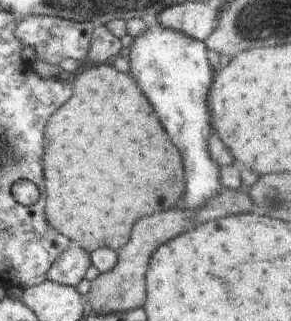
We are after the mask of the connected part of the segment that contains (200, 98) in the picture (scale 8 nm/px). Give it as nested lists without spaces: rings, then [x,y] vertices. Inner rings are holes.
[[[155,18],[146,22],[146,30],[125,51],[129,60],[130,74],[141,87],[143,95],[153,105],[159,121],[171,135],[171,141],[181,153],[184,165],[184,194],[180,200],[184,210],[197,210],[209,196],[221,187],[216,166],[208,152],[208,139],[212,125],[208,108],[208,93],[214,80],[215,70],[207,59],[206,45],[186,33],[160,25]]]

